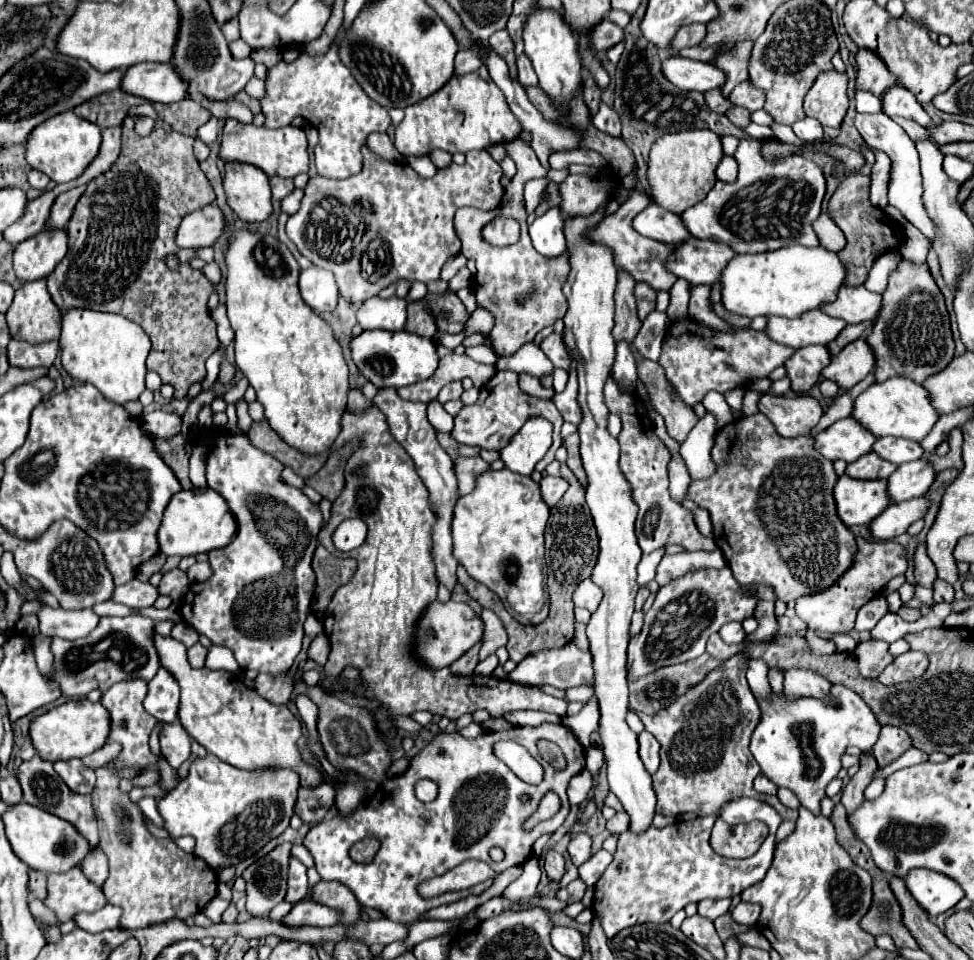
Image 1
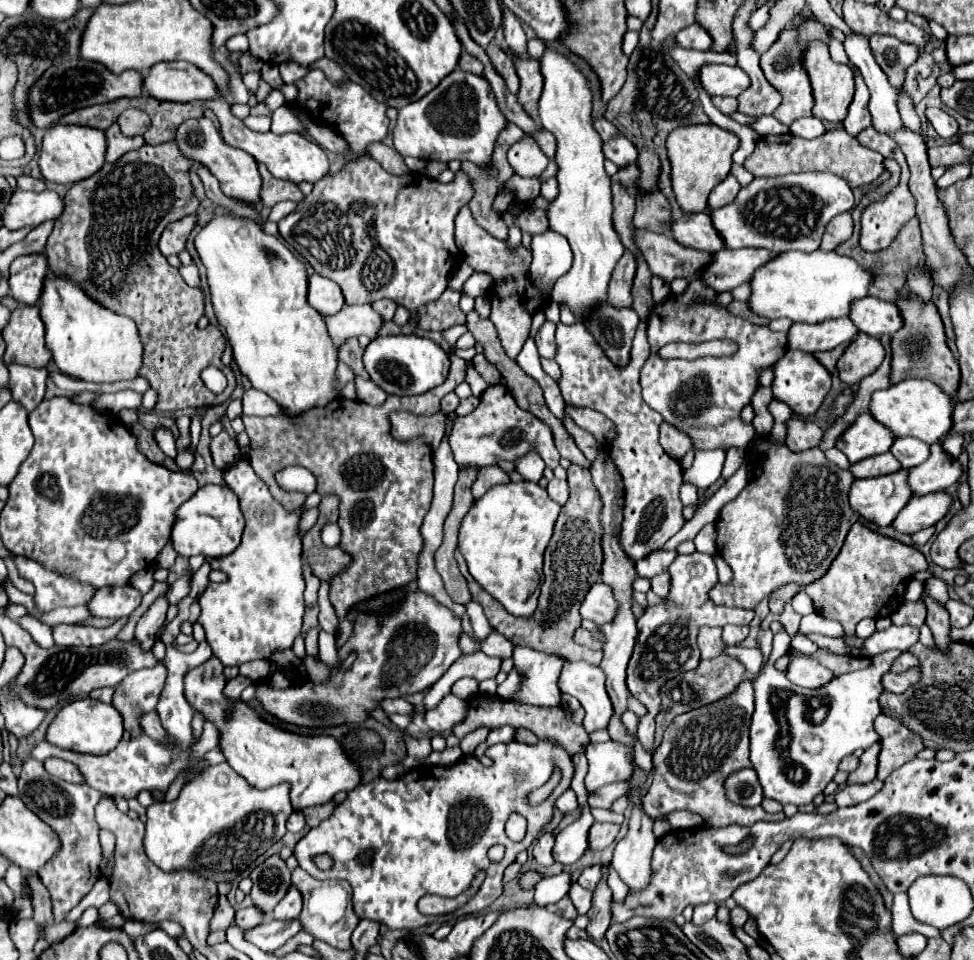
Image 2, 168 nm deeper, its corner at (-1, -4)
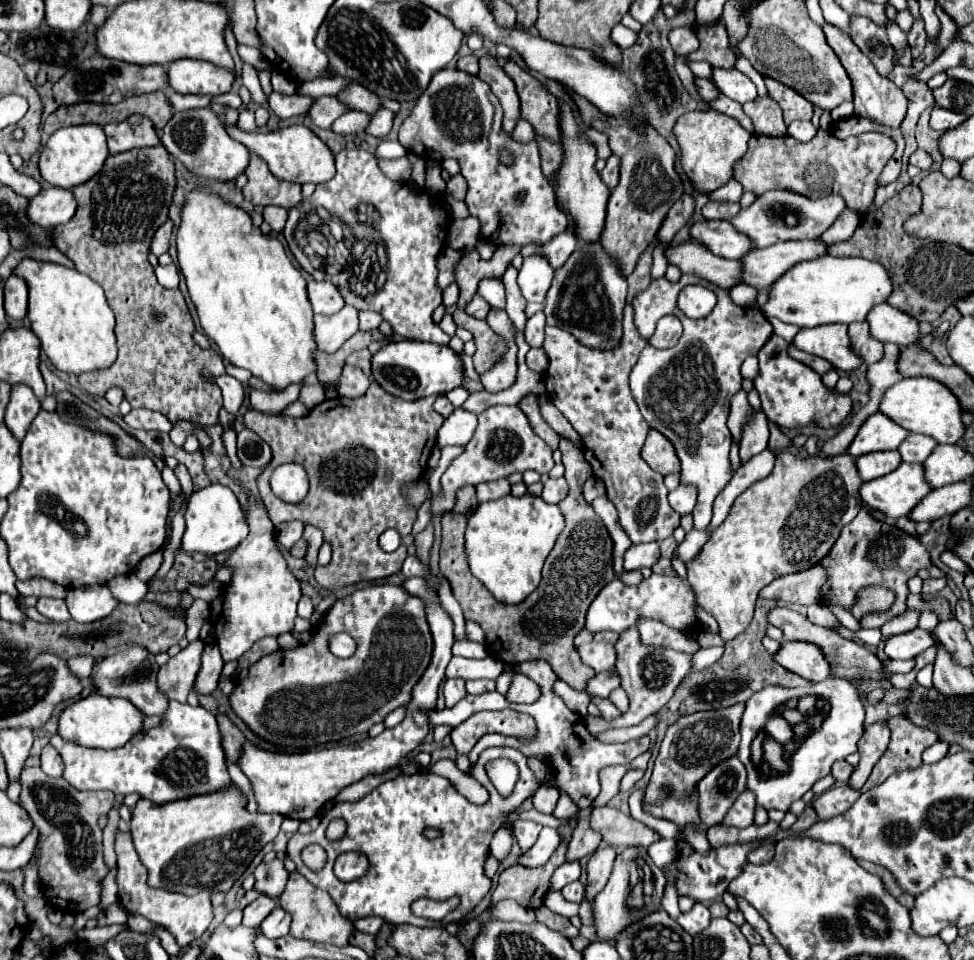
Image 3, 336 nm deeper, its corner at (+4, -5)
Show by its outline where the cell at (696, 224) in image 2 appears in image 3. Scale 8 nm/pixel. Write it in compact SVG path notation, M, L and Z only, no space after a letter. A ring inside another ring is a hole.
M725 220L697 222L693 224L691 234L695 240L705 244L713 254L721 258L739 260L755 248L751 238L747 238L745 234L739 234L735 226L731 226L731 222L725 222Z

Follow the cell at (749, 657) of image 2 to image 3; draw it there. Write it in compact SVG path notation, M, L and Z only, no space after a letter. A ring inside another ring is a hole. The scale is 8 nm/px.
M699 648L691 660L691 674L715 664L723 654L723 648Z

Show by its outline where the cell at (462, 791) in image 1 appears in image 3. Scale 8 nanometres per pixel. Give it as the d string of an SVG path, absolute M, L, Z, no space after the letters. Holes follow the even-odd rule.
M489 748L485 750L481 756L479 756L479 762L473 764L473 778L479 780L483 786L487 786L487 790L491 792L491 800L487 800L487 804L483 806L475 806L471 802L467 802L453 786L447 778L443 776L437 776L433 772L427 772L423 770L421 774L415 774L415 776L397 776L393 780L387 780L383 782L381 786L377 786L371 794L367 794L365 798L361 798L359 802L341 802L341 804L335 804L327 814L323 814L321 818L321 824L315 832L311 834L293 834L289 844L287 844L287 854L289 858L297 864L297 870L317 888L325 890L331 900L337 904L339 912L349 918L349 920L359 920L363 916L381 916L385 918L385 922L393 924L393 926L399 926L399 924L413 924L413 926L425 926L425 928L433 928L433 926L447 926L449 922L453 920L461 920L463 916L467 916L469 912L475 910L475 906L487 896L487 892L491 890L491 880L483 874L483 862L489 854L489 842L493 838L493 832L501 826L507 826L511 828L511 822L505 820L505 814L513 812L515 808L519 808L523 804L525 798L531 798L533 792L539 788L539 782L537 778L533 776L533 772L527 768L527 758L513 750L513 748ZM495 758L507 758L507 760L513 760L519 768L519 780L513 788L513 792L509 796L501 796L495 786L491 784L487 772L485 772L485 764L495 760ZM333 818L343 818L347 822L347 834L345 838L337 840L337 842L327 842L325 838L325 828L327 824L333 820ZM423 828L439 828L443 832L441 838L435 838L435 840L427 840L423 836ZM307 844L319 844L325 848L327 852L327 862L321 870L313 872L309 870L303 862L301 862L301 850L307 846ZM347 850L357 850L357 852L363 852L369 860L369 870L363 878L355 880L355 882L349 882L349 884L343 884L341 880L335 880L335 874L333 874L333 862L335 858L341 854L341 852L347 852ZM457 896L459 898L459 906L449 912L441 922L433 922L433 920L427 920L427 918L419 918L411 912L411 904L417 900L417 898L431 898L431 900L447 900L447 898L453 898Z

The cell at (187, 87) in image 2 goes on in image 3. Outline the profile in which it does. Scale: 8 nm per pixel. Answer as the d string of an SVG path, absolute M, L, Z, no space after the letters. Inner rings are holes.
M177 60L167 70L169 84L181 94L219 96L231 90L235 72L203 60Z

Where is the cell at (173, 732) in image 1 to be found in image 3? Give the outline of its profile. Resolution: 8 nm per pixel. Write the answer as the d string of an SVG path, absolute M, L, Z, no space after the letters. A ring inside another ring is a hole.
M135 646L133 650L125 650L123 654L115 654L115 656L109 656L109 658L95 662L93 672L91 672L93 682L95 682L95 690L101 696L121 696L121 698L131 700L147 716L163 714L169 706L169 698L157 686L155 674L159 670L159 664L149 658L151 658L151 654L143 646Z

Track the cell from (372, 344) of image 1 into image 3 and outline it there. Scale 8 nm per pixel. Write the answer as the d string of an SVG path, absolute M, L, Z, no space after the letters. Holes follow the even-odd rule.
M395 340L383 346L371 360L373 378L393 396L403 400L419 400L431 394L447 394L463 384L463 360L449 346L419 340Z

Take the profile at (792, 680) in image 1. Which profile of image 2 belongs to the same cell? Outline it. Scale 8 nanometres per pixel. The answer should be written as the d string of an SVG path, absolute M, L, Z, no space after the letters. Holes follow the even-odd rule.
M796 657L790 661L786 677L794 685L800 685L806 689L818 689L818 687L826 685L834 675L828 667L820 665L818 661L810 659L810 657Z

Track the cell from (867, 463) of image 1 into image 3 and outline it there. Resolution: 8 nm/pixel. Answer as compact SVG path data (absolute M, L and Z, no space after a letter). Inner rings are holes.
M897 450L869 452L865 456L859 456L855 462L859 468L859 476L867 482L867 480L875 480L879 476L893 472L901 464L901 454Z

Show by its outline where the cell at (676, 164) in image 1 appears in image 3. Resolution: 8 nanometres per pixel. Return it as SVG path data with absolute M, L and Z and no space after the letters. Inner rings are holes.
M713 108L695 110L683 114L675 124L675 136L681 146L681 164L693 186L701 192L711 192L721 188L733 178L733 166L747 152L747 142L751 134L731 116L725 116Z

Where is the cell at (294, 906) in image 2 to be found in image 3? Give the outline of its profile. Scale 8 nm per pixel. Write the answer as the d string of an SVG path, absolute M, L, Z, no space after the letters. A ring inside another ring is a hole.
M279 906L261 922L261 932L275 940L275 938L281 938L281 936L287 936L289 934L289 924L291 924L291 916L287 912L283 912Z

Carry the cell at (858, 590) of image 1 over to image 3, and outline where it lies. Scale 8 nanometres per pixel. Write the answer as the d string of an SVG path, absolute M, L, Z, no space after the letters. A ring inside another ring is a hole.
M861 508L859 514L853 518L853 522L849 522L841 530L841 536L833 544L831 552L827 554L825 564L829 568L829 580L823 586L825 604L841 604L851 610L855 604L857 590L861 590L865 586L873 586L873 584L885 586L897 594L897 600L889 612L869 614L869 616L861 618L863 628L881 628L887 620L891 620L907 610L905 608L905 600L909 596L907 580L913 578L921 568L931 566L931 560L929 560L929 552L919 542L919 538L915 538L913 534L907 534L895 526L875 520L867 508Z

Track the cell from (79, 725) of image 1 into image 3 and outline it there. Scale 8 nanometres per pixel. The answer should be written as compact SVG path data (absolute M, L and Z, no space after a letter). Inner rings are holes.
M93 692L87 698L81 698L63 710L59 718L59 734L63 734L65 740L77 742L87 748L107 750L125 746L135 734L143 730L143 720L145 714L125 698L107 698Z

